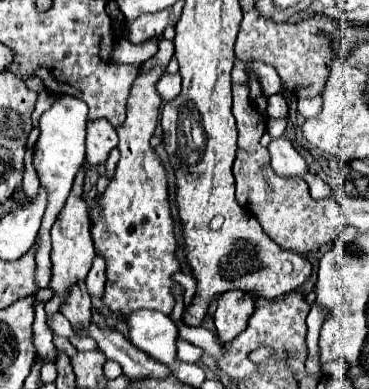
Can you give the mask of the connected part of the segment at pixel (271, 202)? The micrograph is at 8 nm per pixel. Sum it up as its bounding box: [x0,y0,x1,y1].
[232,84,348,254]

